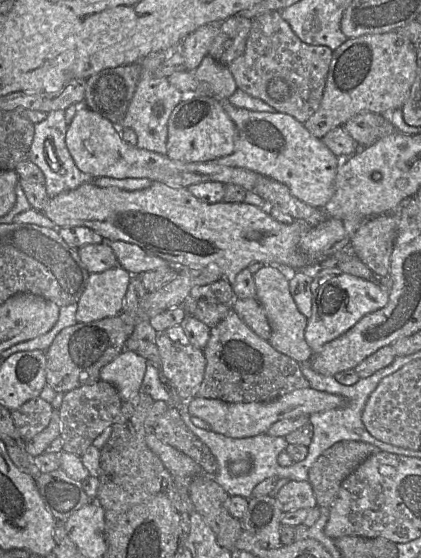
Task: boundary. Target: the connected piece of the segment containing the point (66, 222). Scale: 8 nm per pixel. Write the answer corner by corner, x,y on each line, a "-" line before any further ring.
154,181
151,186
146,189
137,191
126,191
116,187
98,187
93,182
86,182
80,185
78,188
64,191
57,196
49,199
42,213
51,220
56,227
75,227
83,226
88,227
98,234
100,234
105,240
110,241
124,241
127,243
138,245
141,249
146,251
150,255
160,257
176,267
204,267
209,264
216,264
222,271
222,277
225,277
231,284
234,282
237,274
245,268
248,268
252,263
260,262
264,265
276,265
281,267
291,267
296,270
308,270
313,268
313,262
299,249
299,241
307,229
311,228
304,222
295,220
292,224
284,224
275,220
266,210
248,203
228,203
225,201
209,204
203,202
191,194
188,188
185,187
173,187
162,182

